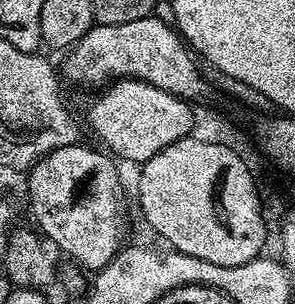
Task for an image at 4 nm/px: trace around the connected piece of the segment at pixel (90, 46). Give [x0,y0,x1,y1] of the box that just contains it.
[64,17,205,100]

